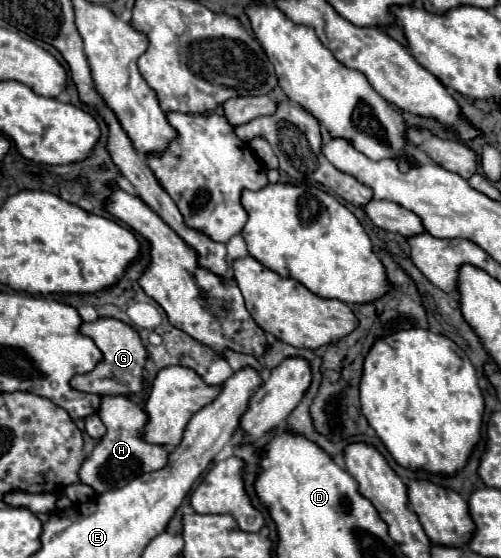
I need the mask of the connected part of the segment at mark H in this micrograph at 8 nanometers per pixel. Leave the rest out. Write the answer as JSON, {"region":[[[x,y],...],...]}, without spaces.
{"region":[[[103,397],[99,407],[99,417],[107,427],[105,437],[95,445],[93,455],[87,457],[81,465],[81,481],[91,485],[95,493],[105,493],[111,489],[119,489],[133,481],[135,477],[151,471],[159,471],[167,465],[169,451],[165,445],[153,445],[143,439],[143,429],[147,425],[147,413],[143,407],[133,403],[129,397]]]}

